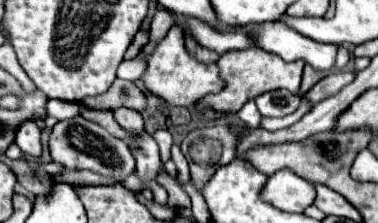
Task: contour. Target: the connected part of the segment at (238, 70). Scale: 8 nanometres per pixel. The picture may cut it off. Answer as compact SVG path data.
M247 48L247 50L231 50L227 54L223 54L219 58L219 70L223 80L227 82L227 86L219 92L219 94L209 94L203 100L199 100L199 108L215 108L215 112L223 112L223 114L235 114L241 110L241 106L251 100L257 98L263 92L269 90L279 90L285 88L291 94L299 92L301 86L301 72L305 62L303 60L295 60L295 62L285 62L275 54L263 52L259 48Z

